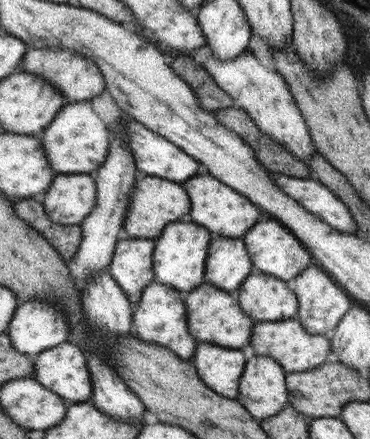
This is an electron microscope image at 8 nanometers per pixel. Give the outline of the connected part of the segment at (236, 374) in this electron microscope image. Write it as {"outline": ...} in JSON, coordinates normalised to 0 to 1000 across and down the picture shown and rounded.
{"outline":[[[538,779],[527,804],[511,822],[524,827],[541,863],[573,891],[622,909],[641,909],[646,863],[668,827],[654,797]]]}

